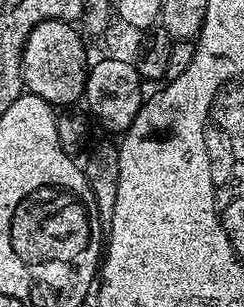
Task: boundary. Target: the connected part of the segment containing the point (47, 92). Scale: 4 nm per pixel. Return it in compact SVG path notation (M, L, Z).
M44 20L31 30L25 43L21 59L21 82L27 89L28 95L38 96L54 106L73 106L71 104L82 99L85 90L87 61L85 62L85 44L81 41L82 33L68 20Z

